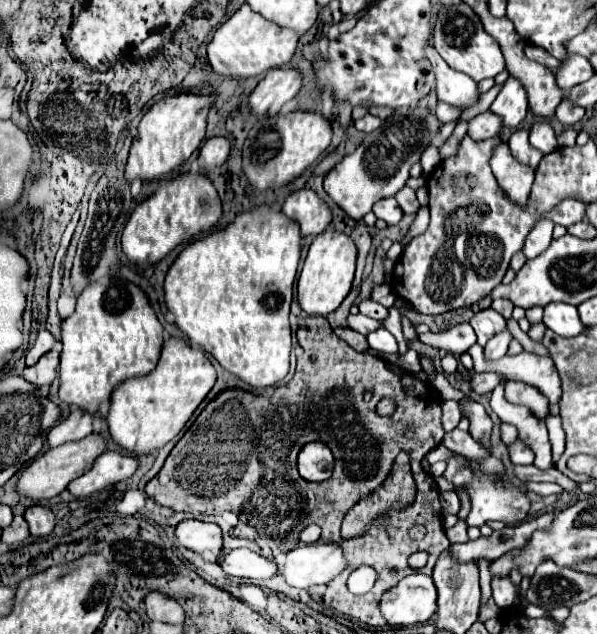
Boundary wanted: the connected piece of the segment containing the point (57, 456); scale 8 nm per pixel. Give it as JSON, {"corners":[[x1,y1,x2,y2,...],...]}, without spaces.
{"corners":[[90,433,86,439,72,441,72,443,62,443,62,445,42,453,42,455,38,455,20,475,20,481,18,481,20,495,30,497,34,501,56,497,58,493,62,493,68,487,68,483,72,479,88,473,92,469,94,461,96,461,96,457,104,451,106,451,106,439,100,433]]}

